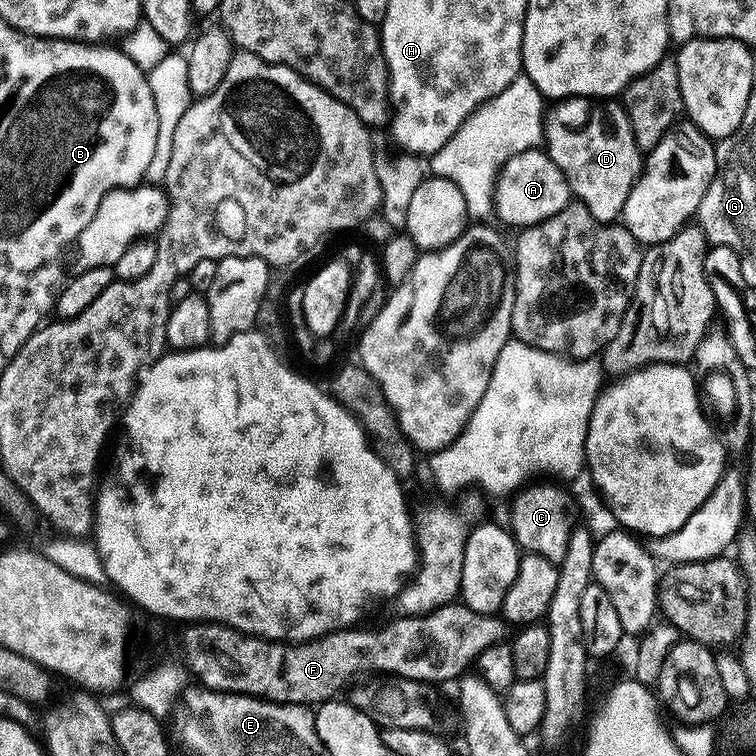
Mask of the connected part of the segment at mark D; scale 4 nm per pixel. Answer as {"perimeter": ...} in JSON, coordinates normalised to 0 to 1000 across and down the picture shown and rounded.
{"perimeter":[[[753,127],[734,142],[722,156],[725,208],[743,225],[758,261],[780,278],[784,288],[798,296],[819,292],[853,213],[824,136],[810,130],[784,135],[775,127]]]}

